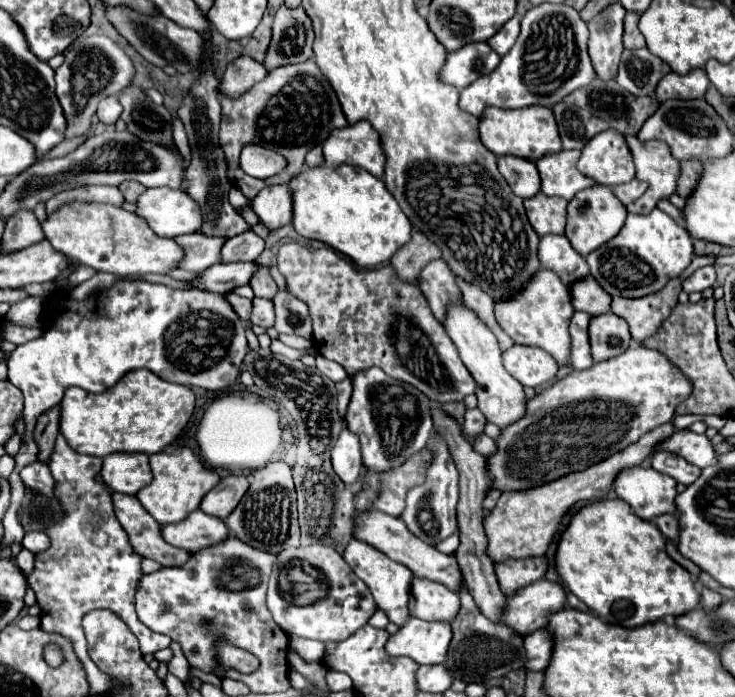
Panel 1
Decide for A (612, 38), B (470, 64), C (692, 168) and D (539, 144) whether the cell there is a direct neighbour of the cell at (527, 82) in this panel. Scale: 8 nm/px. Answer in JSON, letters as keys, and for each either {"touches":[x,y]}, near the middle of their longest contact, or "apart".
{"A":{"touches":[588,52]},"B":{"touches":[481,76]},"C":"apart","D":{"touches":[514,108]}}

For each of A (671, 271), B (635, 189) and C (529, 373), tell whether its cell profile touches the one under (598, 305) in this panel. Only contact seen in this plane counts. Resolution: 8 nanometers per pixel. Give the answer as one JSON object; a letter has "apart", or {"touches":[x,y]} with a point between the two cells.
{"A":{"touches":[600,284]},"B":"apart","C":"apart"}

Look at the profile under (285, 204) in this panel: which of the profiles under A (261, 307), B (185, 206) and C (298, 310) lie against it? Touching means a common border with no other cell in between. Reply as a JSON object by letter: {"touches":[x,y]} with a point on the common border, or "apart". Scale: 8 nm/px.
{"A":"apart","B":"apart","C":"apart"}

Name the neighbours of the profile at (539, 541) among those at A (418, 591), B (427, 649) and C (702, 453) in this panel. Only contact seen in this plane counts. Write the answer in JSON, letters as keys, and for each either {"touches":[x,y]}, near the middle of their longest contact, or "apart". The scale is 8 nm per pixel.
{"A":"apart","B":"apart","C":{"touches":[662,440]}}

